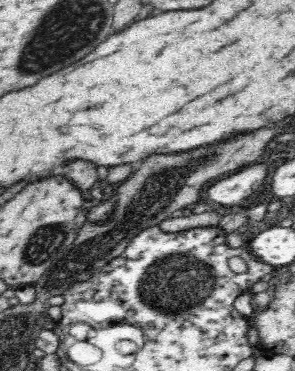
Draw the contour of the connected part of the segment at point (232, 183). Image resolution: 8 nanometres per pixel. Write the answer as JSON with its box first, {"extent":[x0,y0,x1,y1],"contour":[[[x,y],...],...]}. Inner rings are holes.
{"extent":[204,164,268,209],"contour":[[[250,164],[233,175],[215,182],[205,192],[204,201],[237,209],[246,197],[254,194],[268,178],[268,164]]]}

